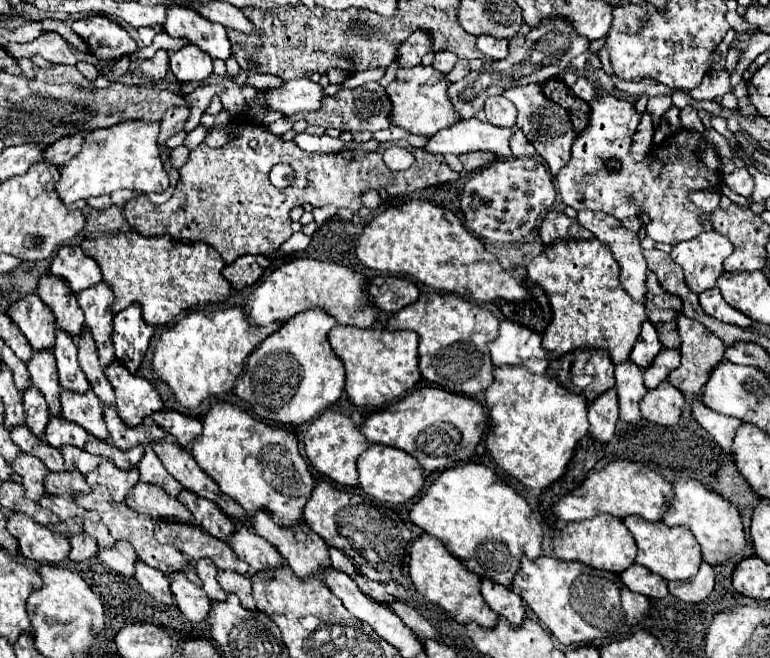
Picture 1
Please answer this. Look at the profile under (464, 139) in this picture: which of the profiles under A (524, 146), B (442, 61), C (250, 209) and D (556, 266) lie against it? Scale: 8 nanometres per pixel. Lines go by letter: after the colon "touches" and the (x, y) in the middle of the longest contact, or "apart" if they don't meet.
A: touches (509, 142)
B: apart
C: touches (433, 152)
D: apart

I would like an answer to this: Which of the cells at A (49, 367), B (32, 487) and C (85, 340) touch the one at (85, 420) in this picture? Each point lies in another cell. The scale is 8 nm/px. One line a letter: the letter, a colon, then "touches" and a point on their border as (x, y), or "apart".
A: touches (60, 404)
B: apart
C: touches (97, 397)

